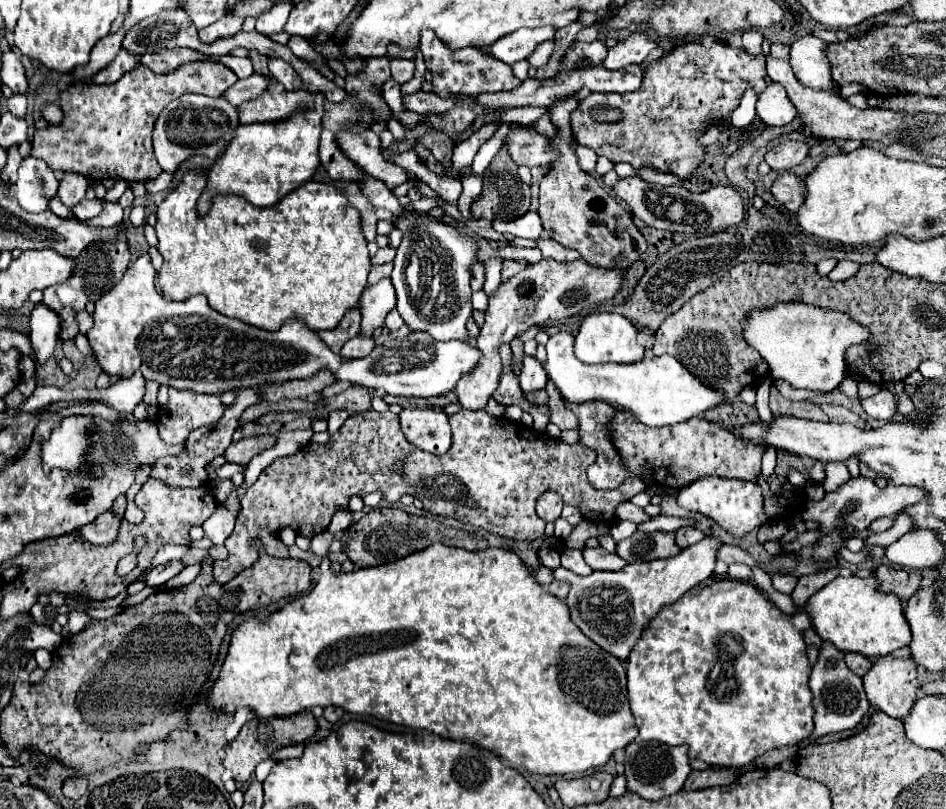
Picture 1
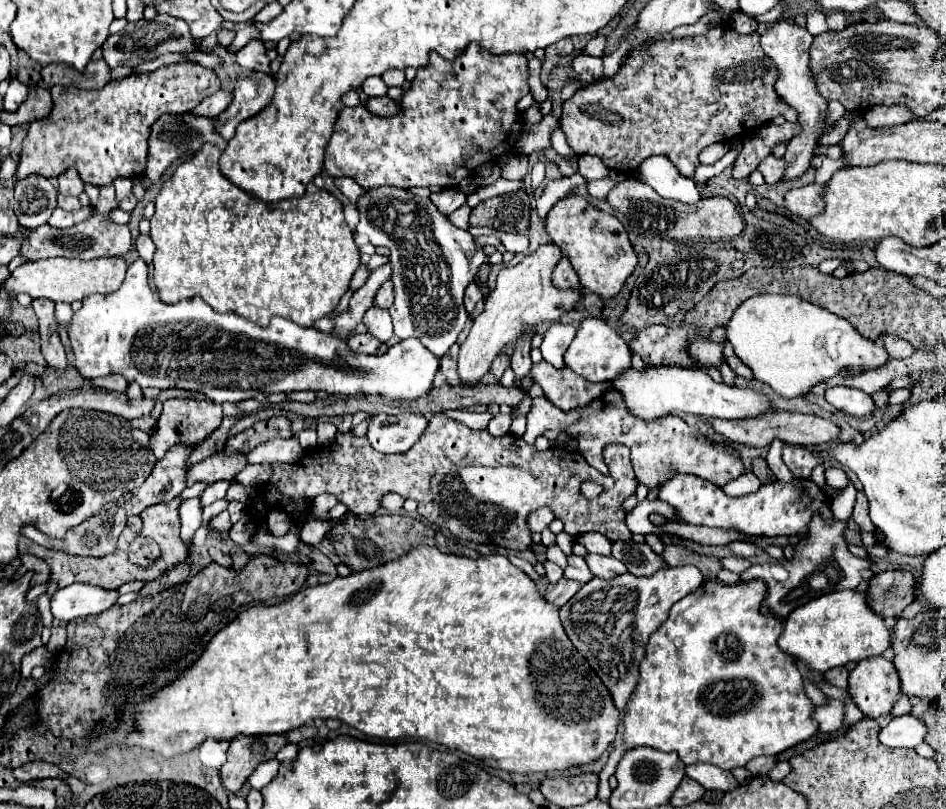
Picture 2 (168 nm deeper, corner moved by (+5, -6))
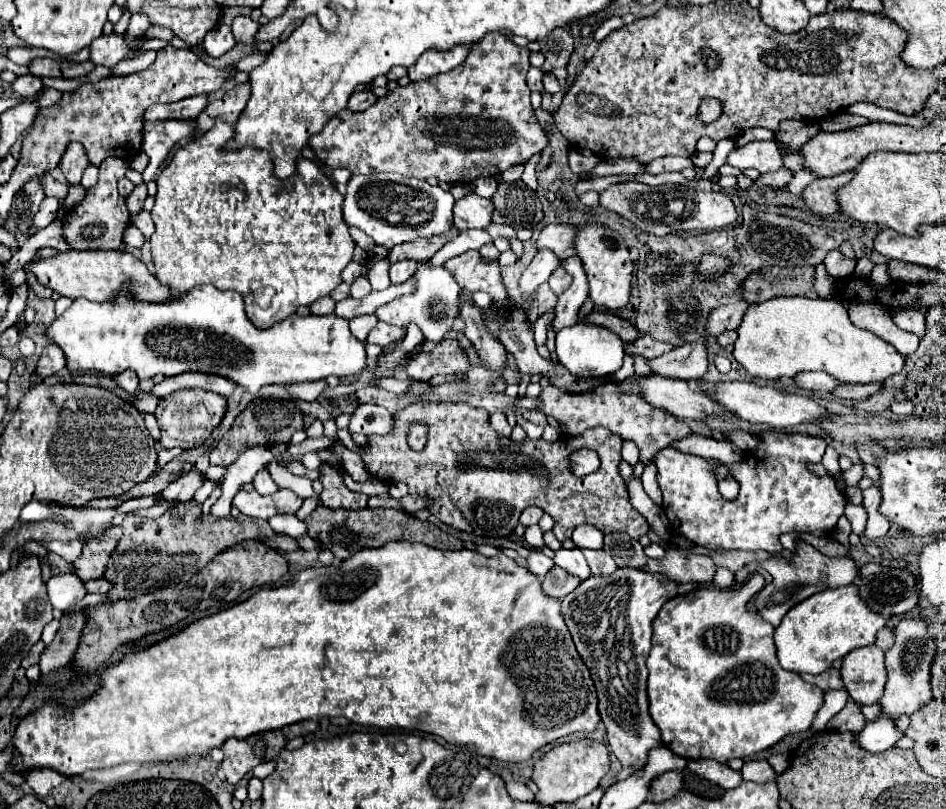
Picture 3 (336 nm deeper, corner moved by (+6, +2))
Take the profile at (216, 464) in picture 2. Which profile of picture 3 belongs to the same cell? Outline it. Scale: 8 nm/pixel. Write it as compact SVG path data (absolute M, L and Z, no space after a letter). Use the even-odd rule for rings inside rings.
M191 468L187 474L179 476L161 492L161 500L191 500L195 490L201 488L203 482L205 476L197 468Z

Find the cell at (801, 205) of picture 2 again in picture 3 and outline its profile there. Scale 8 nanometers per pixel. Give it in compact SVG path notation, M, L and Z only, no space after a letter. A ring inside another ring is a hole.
M843 172L829 178L817 178L801 192L801 198L807 204L807 208L817 216L835 214L837 212L835 192L841 186L845 186L851 178L853 178L853 172Z

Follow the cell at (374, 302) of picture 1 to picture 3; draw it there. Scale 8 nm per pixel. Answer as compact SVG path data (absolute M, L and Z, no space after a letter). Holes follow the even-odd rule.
M403 260L403 262L397 262L389 268L389 278L391 278L391 284L403 284L405 280L411 278L411 274L415 272L415 264L413 260Z

